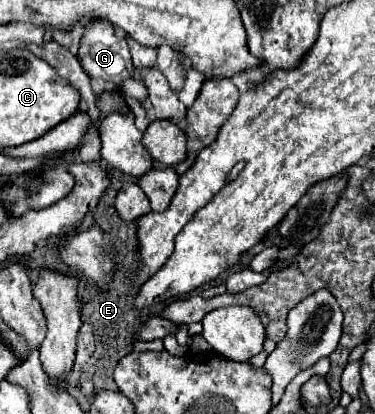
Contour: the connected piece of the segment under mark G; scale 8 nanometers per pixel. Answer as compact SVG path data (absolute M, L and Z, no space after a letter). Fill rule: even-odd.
M102 18L88 20L86 26L84 26L84 36L80 40L78 60L80 60L82 68L84 68L84 72L90 76L92 90L96 94L100 94L104 90L112 90L112 86L122 86L126 96L142 102L146 98L146 86L142 84L142 80L136 80L126 38L116 36L116 32L118 30L114 26L110 26L108 20L102 20Z

